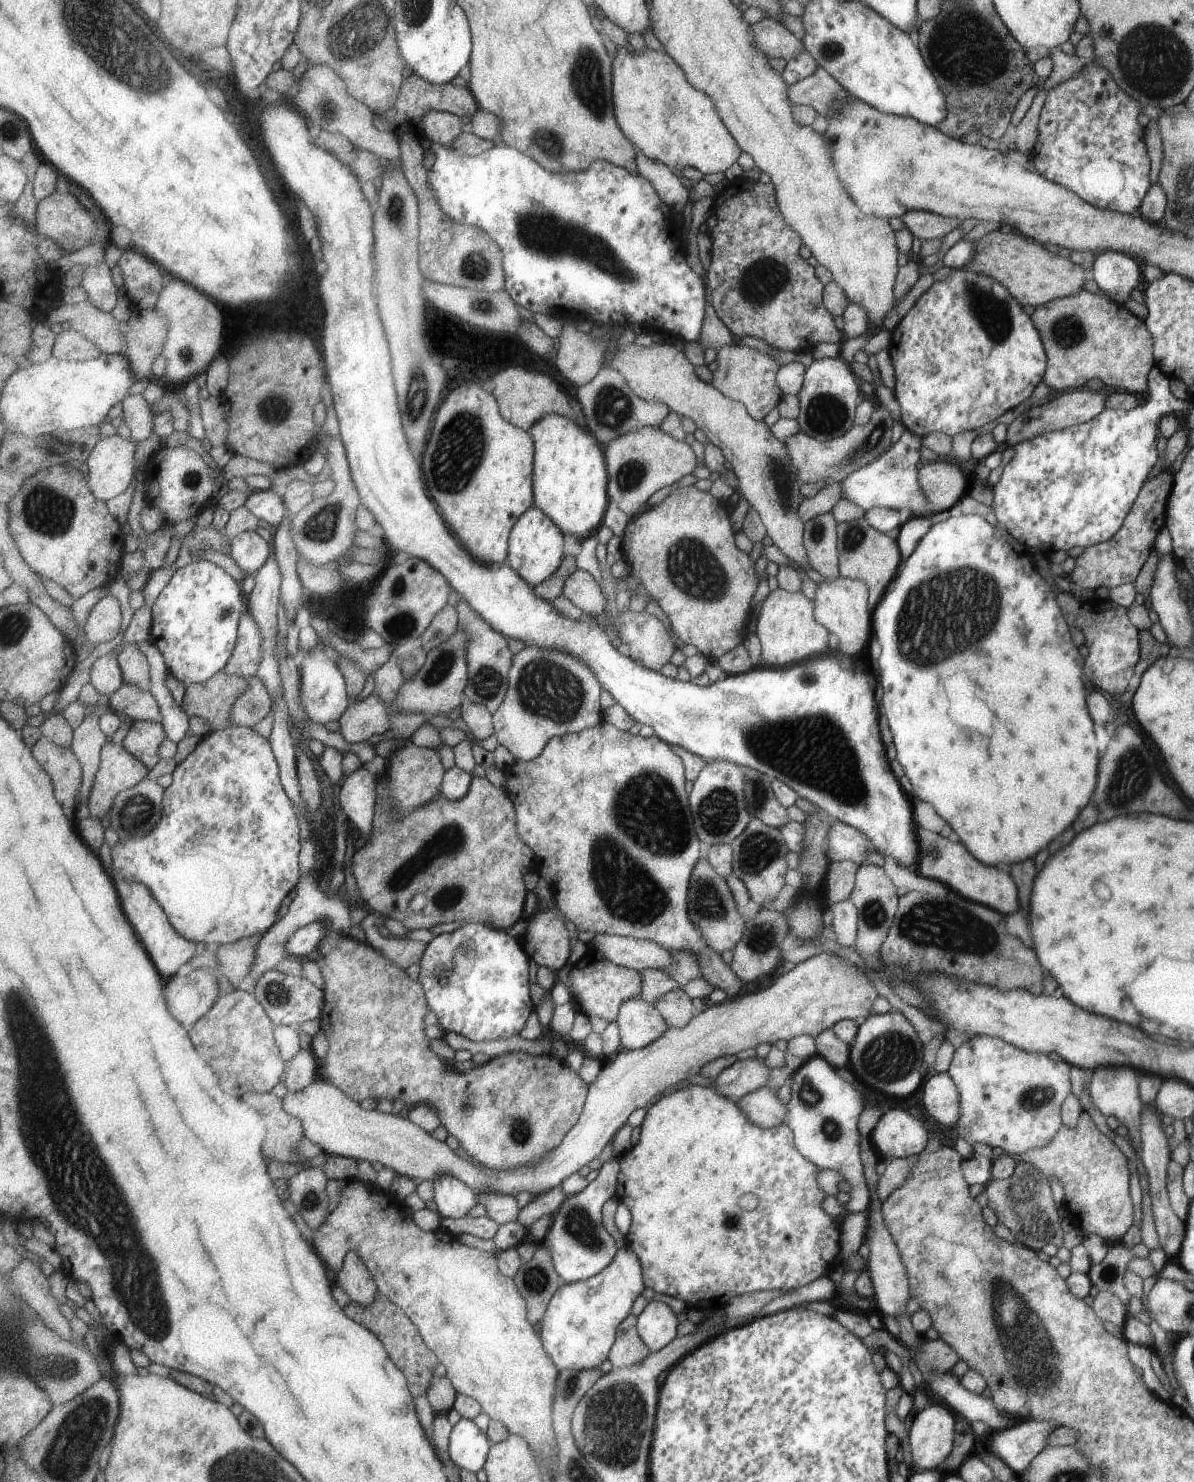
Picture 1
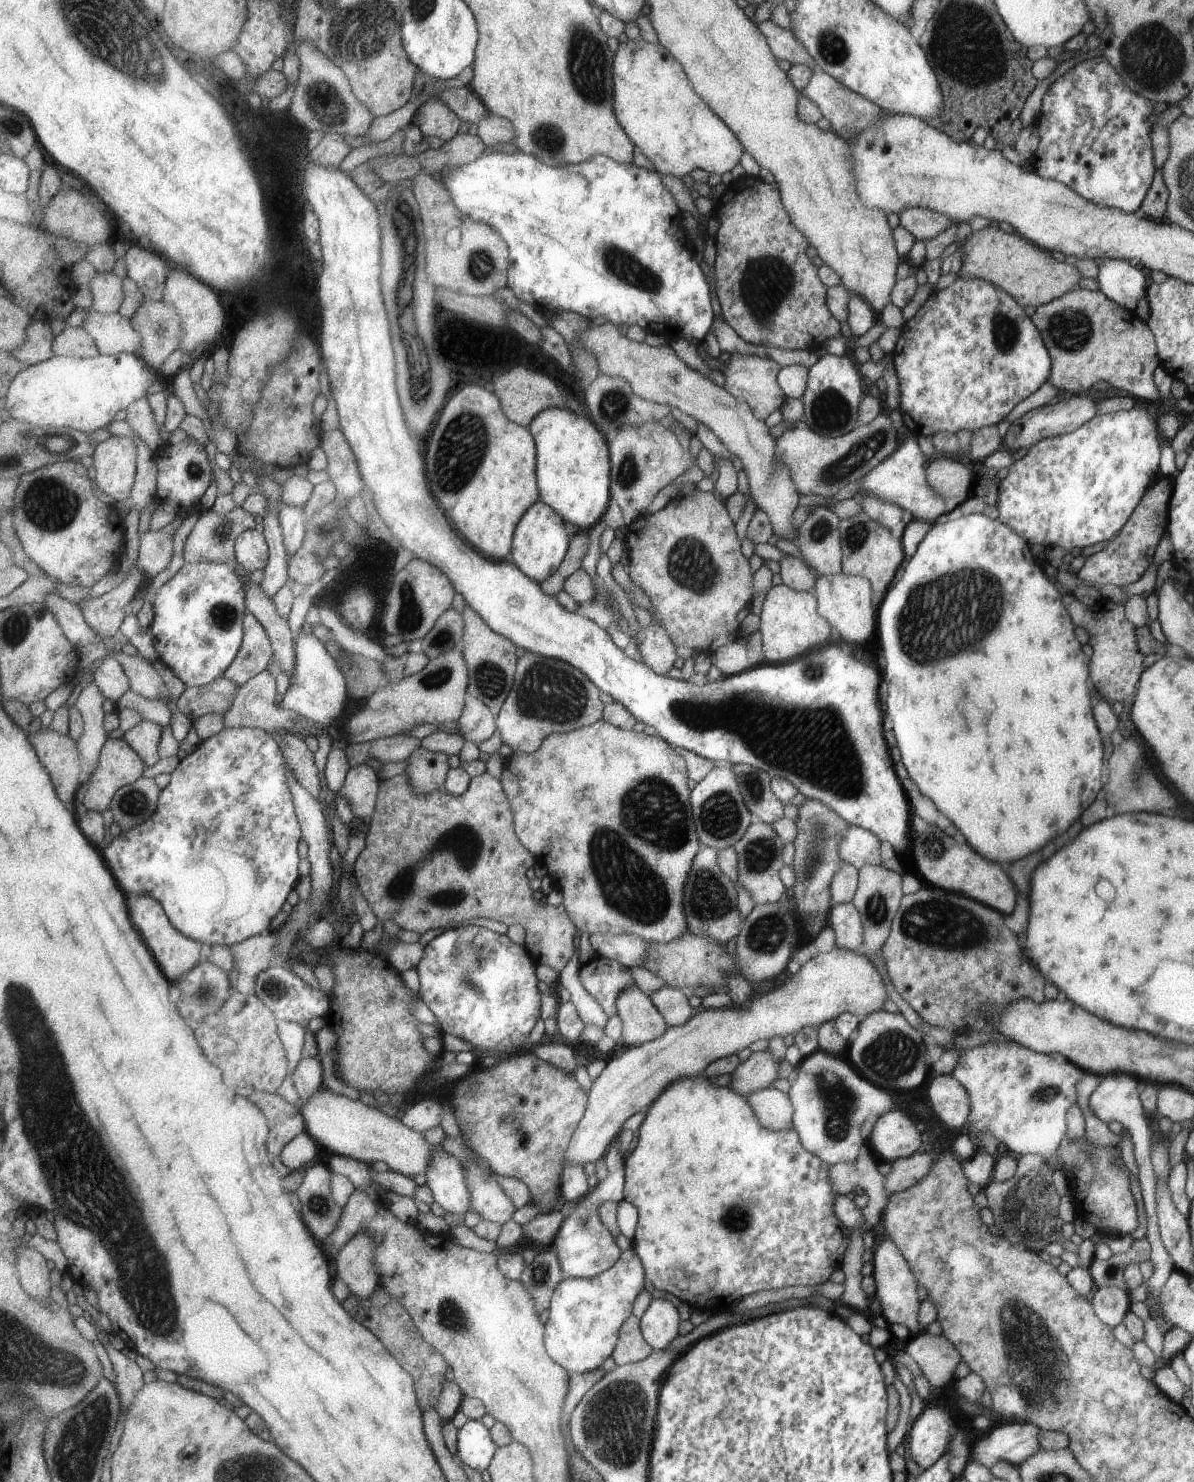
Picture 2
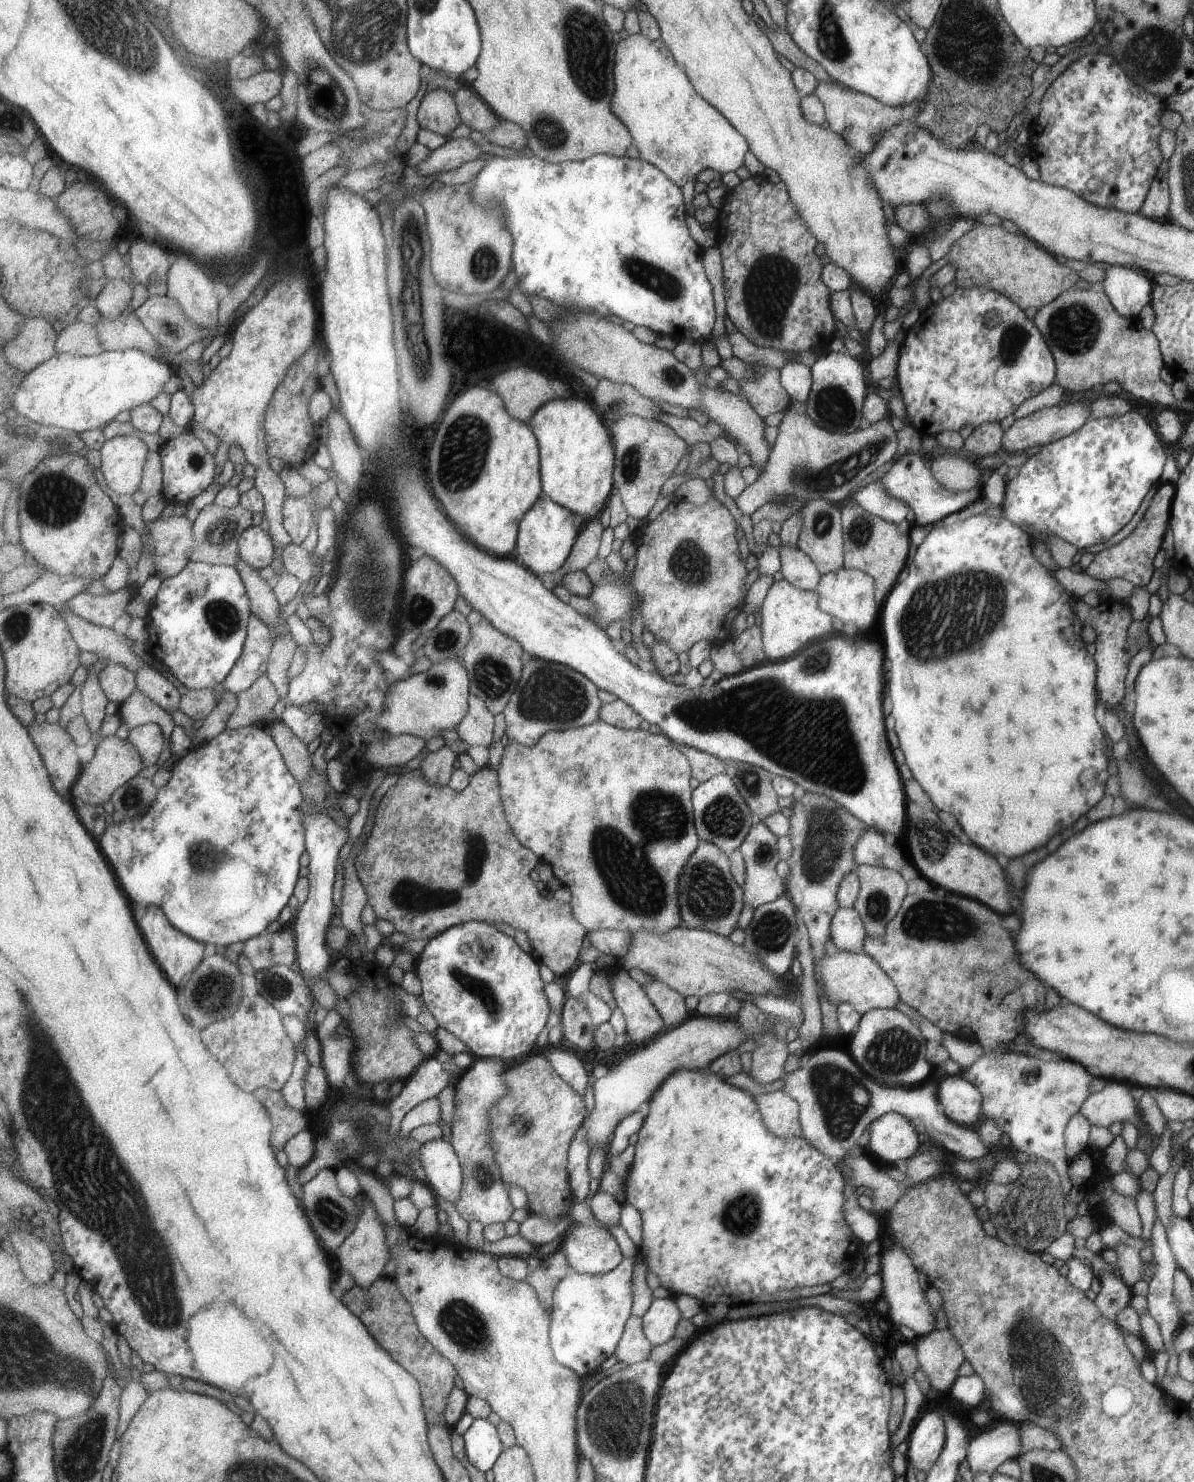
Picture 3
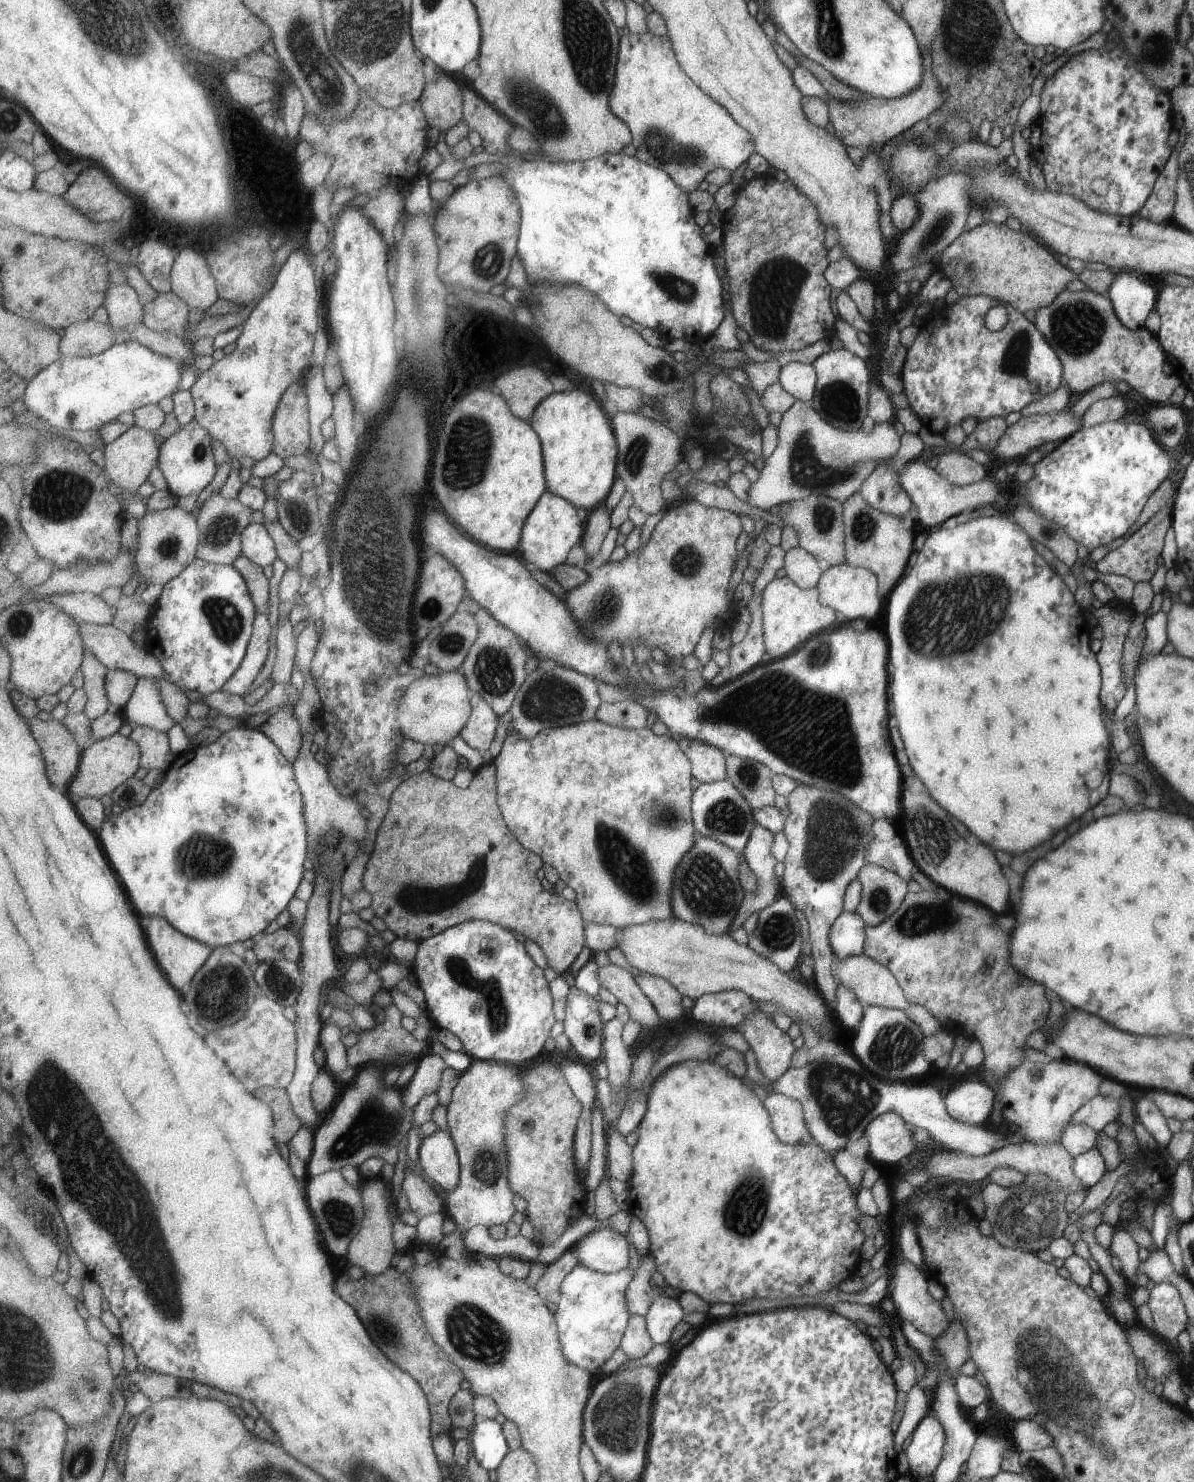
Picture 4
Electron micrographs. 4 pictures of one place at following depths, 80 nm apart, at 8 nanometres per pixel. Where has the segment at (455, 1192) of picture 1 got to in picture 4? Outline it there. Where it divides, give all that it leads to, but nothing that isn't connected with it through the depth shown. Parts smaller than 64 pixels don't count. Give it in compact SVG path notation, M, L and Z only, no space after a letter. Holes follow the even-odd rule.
M437 1130L420 1144L418 1167L449 1195L461 1180L461 1162L449 1130Z

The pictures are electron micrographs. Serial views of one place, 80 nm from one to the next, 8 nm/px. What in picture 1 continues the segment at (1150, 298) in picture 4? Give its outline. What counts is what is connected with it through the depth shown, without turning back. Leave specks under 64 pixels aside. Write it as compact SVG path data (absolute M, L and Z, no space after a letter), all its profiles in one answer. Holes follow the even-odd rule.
M1103 250L1095 255L1089 276L1119 305L1129 298L1129 292L1141 278L1135 260L1129 254L1113 250Z

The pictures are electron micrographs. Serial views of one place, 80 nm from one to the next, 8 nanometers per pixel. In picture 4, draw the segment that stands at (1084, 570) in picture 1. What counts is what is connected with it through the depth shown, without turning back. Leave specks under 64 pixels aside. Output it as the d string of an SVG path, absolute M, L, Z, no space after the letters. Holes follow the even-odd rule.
M1165 504L1159 510L1155 510L1153 516L1137 531L1129 535L1127 540L1123 540L1123 544L1119 544L1118 548L1109 550L1101 560L1095 562L1093 570L1103 575L1120 575L1121 577L1129 578L1134 584L1147 582L1153 576L1155 568L1158 568L1157 556L1161 552L1163 534L1167 532L1169 524L1172 524L1172 506Z

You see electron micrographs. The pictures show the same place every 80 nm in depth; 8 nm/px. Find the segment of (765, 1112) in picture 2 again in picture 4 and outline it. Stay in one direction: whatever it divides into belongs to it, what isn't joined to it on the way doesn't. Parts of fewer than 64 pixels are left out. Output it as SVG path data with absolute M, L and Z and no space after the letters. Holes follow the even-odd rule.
M772 1092L762 1100L769 1112L773 1134L786 1144L808 1144L813 1142L803 1120L801 1104L782 1093Z

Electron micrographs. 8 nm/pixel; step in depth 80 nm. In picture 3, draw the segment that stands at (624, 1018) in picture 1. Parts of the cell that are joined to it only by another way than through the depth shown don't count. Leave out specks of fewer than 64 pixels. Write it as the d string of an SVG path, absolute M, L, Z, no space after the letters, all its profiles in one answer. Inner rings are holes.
M619 968L612 976L611 986L618 1006L626 1016L629 1042L633 1041L640 1046L663 1030L665 1019L644 986L630 975L630 971Z

